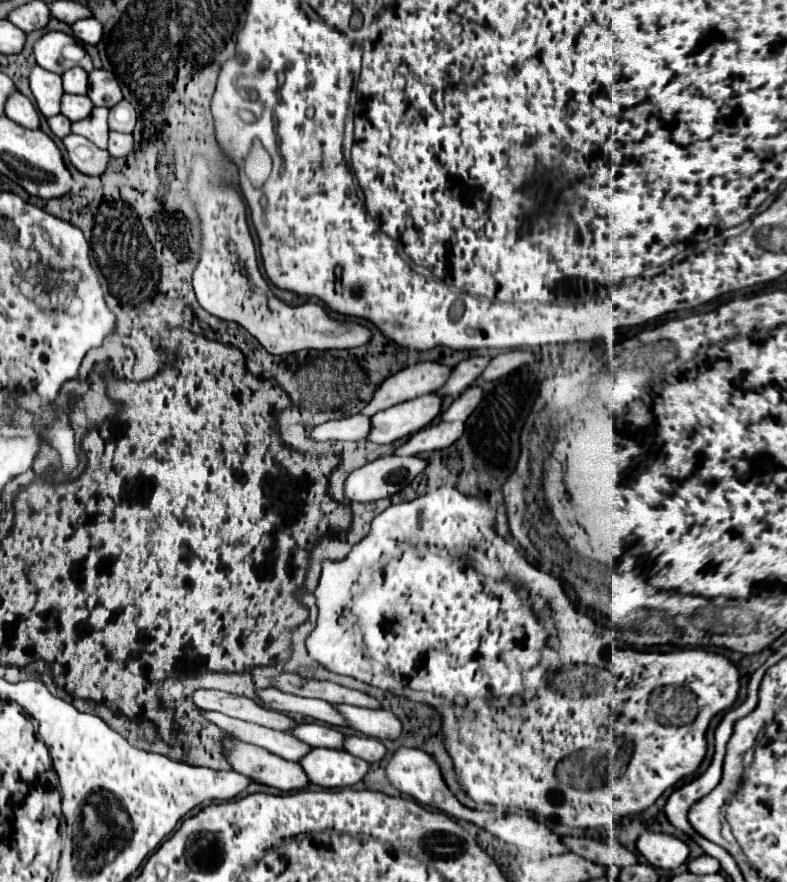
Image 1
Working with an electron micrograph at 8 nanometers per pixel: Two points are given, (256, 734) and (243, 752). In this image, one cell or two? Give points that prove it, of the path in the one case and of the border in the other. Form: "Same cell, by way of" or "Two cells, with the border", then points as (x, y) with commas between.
Two cells, with the border (233, 738), (267, 749), (270, 753), (279, 755), (288, 761), (299, 762)

